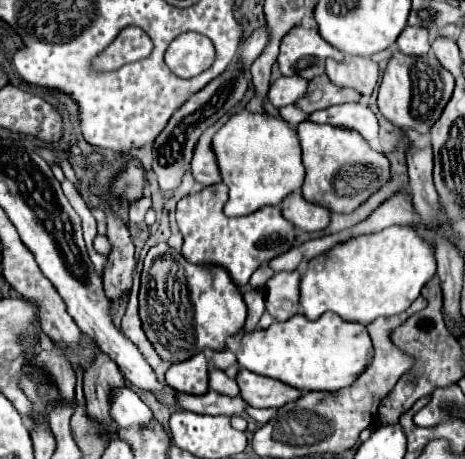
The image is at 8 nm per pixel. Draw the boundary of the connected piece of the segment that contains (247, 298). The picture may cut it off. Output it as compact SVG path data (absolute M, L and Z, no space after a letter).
M244 291L244 303L248 305L248 317L246 317L246 323L244 323L244 329L242 333L248 333L248 331L254 331L262 313L264 313L264 293L262 291Z

